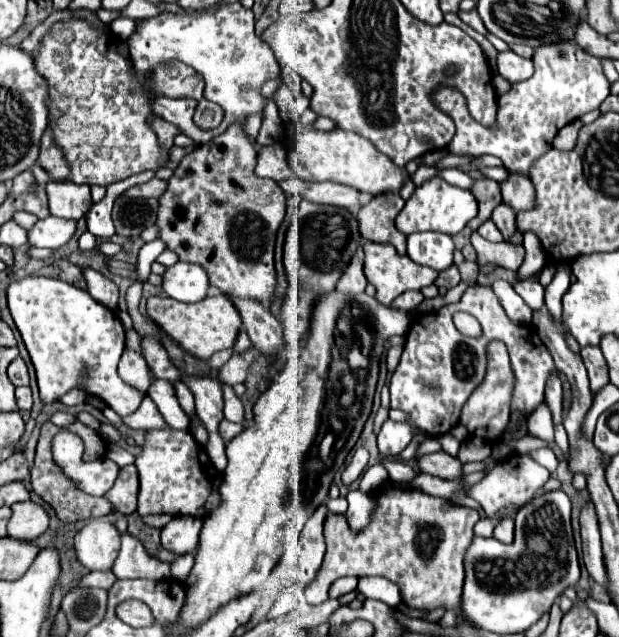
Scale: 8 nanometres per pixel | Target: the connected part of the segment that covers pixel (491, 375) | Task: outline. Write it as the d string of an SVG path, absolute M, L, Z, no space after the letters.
M491 341L487 345L487 373L481 385L471 393L467 399L463 413L461 413L461 425L467 427L467 431L479 439L495 441L507 427L509 415L511 415L511 391L513 391L513 371L509 365L509 353L507 347L501 341Z

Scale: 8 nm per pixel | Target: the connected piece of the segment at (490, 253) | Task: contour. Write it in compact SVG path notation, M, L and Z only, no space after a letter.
M473 233L471 243L473 243L475 251L477 251L477 265L493 263L493 265L517 271L521 267L521 263L523 263L523 257L525 257L523 245L514 245L505 241L492 243L485 241L483 237L479 237L479 233Z

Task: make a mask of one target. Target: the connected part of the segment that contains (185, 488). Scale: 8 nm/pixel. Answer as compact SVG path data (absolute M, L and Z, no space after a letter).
M149 429L145 443L135 459L139 471L139 515L169 513L171 517L197 517L205 519L221 503L219 485L223 473L211 463L207 451L195 441L191 431L175 429Z

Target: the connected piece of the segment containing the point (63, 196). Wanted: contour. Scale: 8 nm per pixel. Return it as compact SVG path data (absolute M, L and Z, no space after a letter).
M49 181L47 197L51 215L61 219L79 221L91 209L91 191L89 185L73 185L71 181Z

